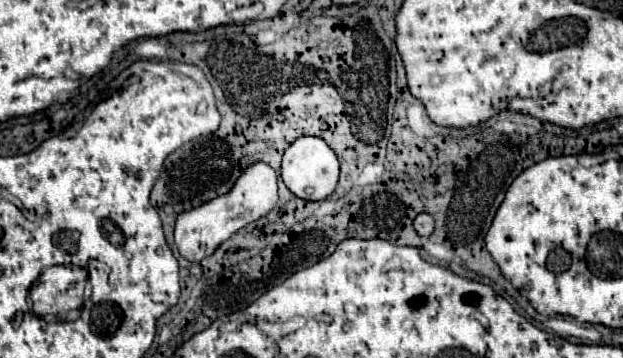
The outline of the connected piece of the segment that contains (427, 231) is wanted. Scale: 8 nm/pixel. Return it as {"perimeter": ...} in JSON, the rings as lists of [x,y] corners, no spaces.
{"perimeter":[[[423,212],[423,214],[419,214],[419,216],[415,218],[415,230],[417,230],[419,236],[423,236],[423,238],[431,236],[431,234],[433,234],[433,228],[435,228],[435,220],[433,220],[431,214]]]}

